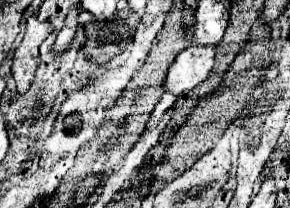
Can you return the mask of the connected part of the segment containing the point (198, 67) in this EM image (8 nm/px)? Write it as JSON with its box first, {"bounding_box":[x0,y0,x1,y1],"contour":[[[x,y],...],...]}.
{"bounding_box":[162,45,214,95],"contour":[[[192,45],[184,49],[170,65],[162,89],[172,95],[186,95],[200,85],[214,65],[214,47]]]}

